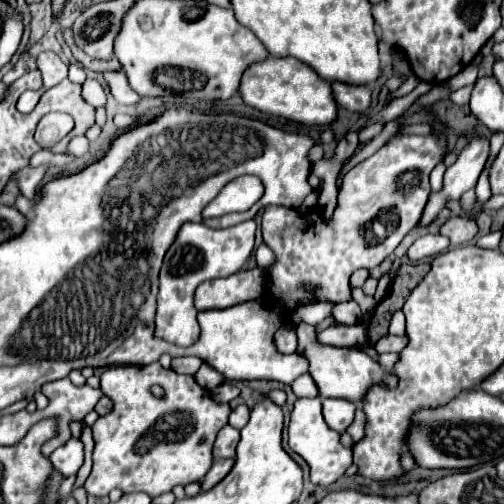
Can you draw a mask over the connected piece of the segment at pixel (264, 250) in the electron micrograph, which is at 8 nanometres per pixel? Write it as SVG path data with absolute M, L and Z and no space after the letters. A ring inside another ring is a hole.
M262 242L258 248L256 248L256 262L258 262L258 266L266 272L268 268L270 268L270 264L272 264L272 260L274 260L274 256L272 256L272 250Z

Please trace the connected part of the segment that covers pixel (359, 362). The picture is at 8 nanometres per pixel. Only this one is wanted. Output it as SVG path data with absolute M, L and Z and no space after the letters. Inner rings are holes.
M298 322L296 324L296 336L298 336L298 354L304 356L310 364L310 376L316 382L322 398L346 398L352 402L360 402L364 398L366 390L372 384L386 382L388 386L396 386L396 378L392 378L376 360L372 360L366 352L360 350L348 350L348 348L336 348L326 346L318 340L316 330L312 324Z

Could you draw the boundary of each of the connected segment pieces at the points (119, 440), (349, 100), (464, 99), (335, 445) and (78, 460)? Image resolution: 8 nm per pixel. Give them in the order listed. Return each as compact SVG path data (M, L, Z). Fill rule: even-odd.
M158 362L148 364L148 366L110 366L110 368L104 370L102 376L100 376L100 390L112 400L114 406L112 406L112 410L110 410L106 416L100 416L100 418L94 422L94 426L92 426L92 434L94 434L96 446L94 446L94 454L92 454L94 466L92 466L92 472L90 472L90 476L88 476L86 484L84 484L84 488L86 488L88 494L92 494L92 496L108 496L110 490L120 488L120 490L126 492L126 494L128 494L128 492L146 492L146 494L150 494L152 498L156 498L156 496L160 496L160 494L164 494L164 492L170 492L176 484L186 486L188 482L196 482L196 480L200 480L200 478L208 472L208 468L212 466L212 444L214 444L214 440L216 440L218 430L220 430L224 424L228 424L228 416L230 416L230 410L232 410L232 408L230 408L230 404L218 404L218 402L212 398L212 394L210 394L208 390L204 390L204 388L194 380L194 376L178 374L178 372L174 372L172 368L162 368ZM152 386L160 386L160 388L164 390L164 396L162 396L162 398L154 396L154 394L152 394Z
M332 84L334 90L334 98L336 102L346 108L348 112L356 112L362 114L368 110L370 102L372 102L372 88L370 86L350 86L350 84Z
M470 84L470 86L464 86L464 88L458 88L456 92L452 92L452 94L450 94L450 100L452 100L454 104L458 104L458 106L464 106L464 104L468 104L470 92L472 92L472 84Z
M298 398L294 402L292 418L288 426L288 444L290 450L300 454L310 466L310 480L320 486L330 486L336 482L346 468L352 464L352 450L340 444L340 434L336 434L322 418L320 398Z
M70 438L64 446L56 448L56 452L52 452L50 462L54 464L54 468L64 478L74 476L80 470L82 462L84 462L84 446L82 446L82 442L76 440L76 438Z

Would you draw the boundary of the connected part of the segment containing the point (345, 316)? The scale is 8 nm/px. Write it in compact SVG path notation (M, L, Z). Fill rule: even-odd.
M356 300L342 302L334 306L334 318L338 324L360 324L362 322L362 312Z

